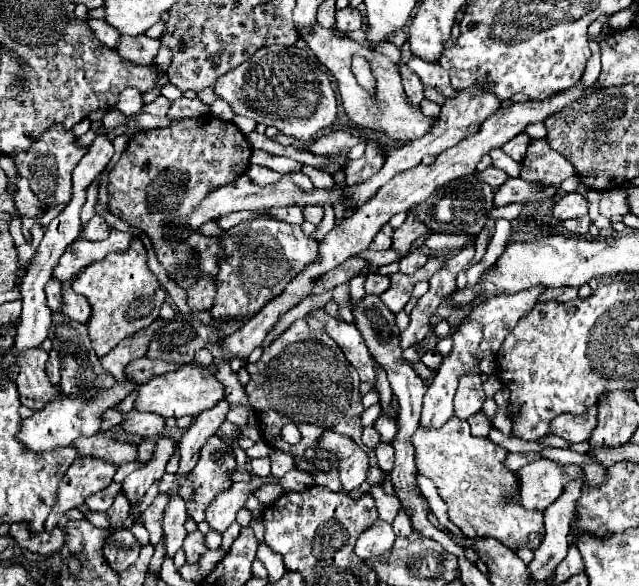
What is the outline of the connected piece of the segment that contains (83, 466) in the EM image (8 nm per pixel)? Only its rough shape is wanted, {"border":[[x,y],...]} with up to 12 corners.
{"border":[[76,458],[58,486],[48,532],[66,510],[112,482],[118,464]]}

